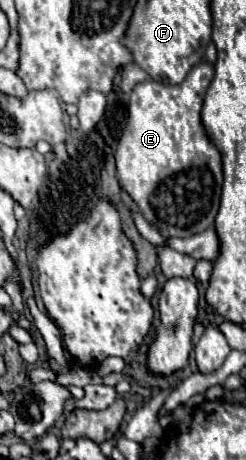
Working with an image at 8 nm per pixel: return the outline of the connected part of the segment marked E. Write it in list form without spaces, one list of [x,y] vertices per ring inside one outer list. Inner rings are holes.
[[[201,61],[181,85],[147,79],[135,85],[130,94],[127,127],[115,151],[117,177],[143,217],[165,237],[189,237],[201,233],[215,223],[219,211],[223,185],[221,153],[199,117],[213,75],[213,63]]]

